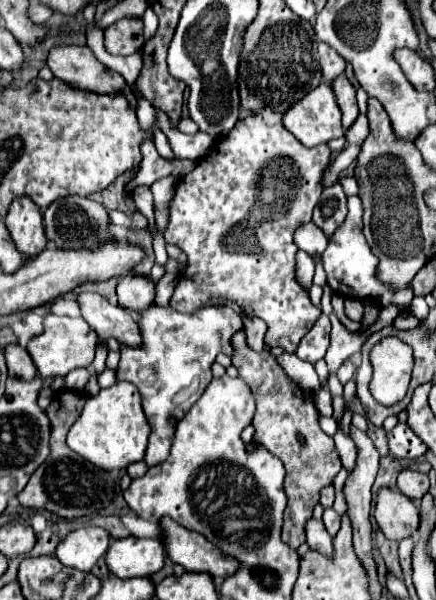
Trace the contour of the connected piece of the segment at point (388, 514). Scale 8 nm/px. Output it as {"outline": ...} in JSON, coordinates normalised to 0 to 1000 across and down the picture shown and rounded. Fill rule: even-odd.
{"outline":[[[892,810],[869,813],[856,863],[888,900],[924,900],[961,880],[956,843],[929,823]]]}

